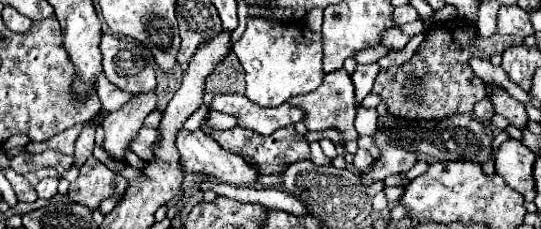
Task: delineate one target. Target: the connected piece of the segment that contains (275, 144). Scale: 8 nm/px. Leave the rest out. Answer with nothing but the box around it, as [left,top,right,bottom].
[200,119,310,175]

